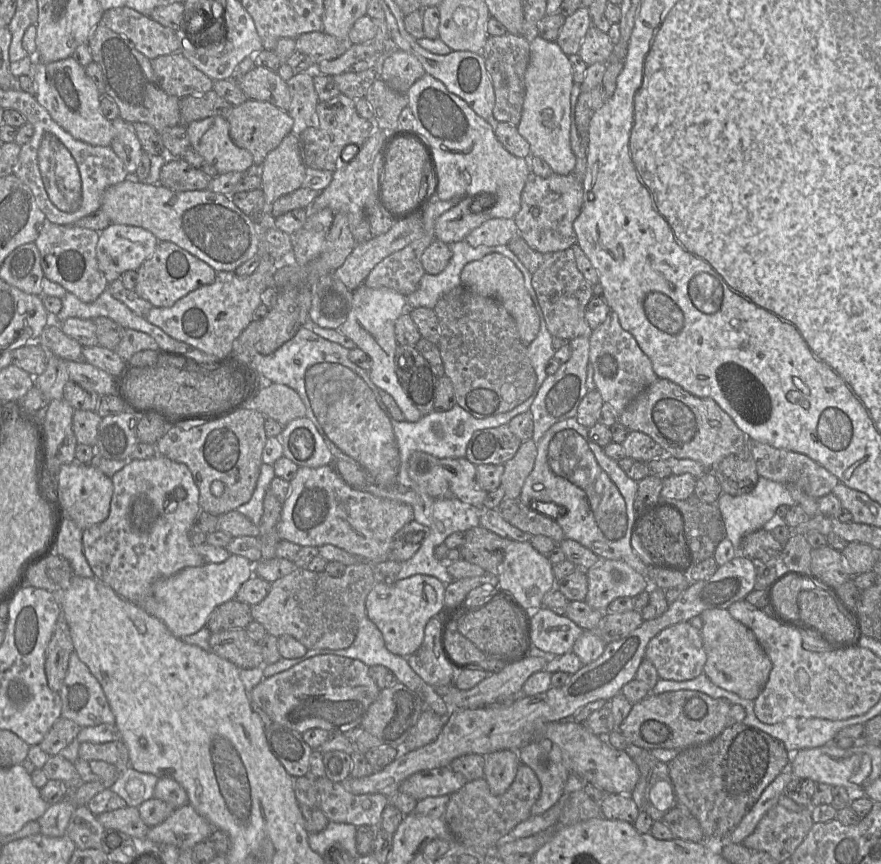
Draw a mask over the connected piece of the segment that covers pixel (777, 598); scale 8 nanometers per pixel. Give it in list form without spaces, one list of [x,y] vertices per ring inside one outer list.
[[[786,576],[771,589],[771,600],[777,615],[787,620],[799,618],[798,596],[804,590],[818,586],[814,580]]]

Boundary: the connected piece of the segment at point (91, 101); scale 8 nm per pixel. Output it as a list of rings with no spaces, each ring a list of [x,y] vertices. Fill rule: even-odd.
[[[35,54],[33,81],[36,85],[36,100],[65,131],[75,139],[90,145],[110,146],[113,139],[113,127],[111,121],[101,112],[102,95],[87,76],[85,68],[72,56],[44,63],[36,59]]]

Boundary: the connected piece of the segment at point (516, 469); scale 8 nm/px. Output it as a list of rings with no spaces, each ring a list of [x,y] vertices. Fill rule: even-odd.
[[[532,439],[523,441],[513,458],[503,466],[501,484],[506,499],[517,499],[527,476],[531,473],[537,456],[537,444]]]

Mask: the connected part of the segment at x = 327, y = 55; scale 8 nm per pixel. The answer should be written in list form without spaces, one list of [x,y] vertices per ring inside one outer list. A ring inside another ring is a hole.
[[[324,31],[304,33],[295,39],[295,50],[309,56],[315,64],[343,55],[353,45]]]

